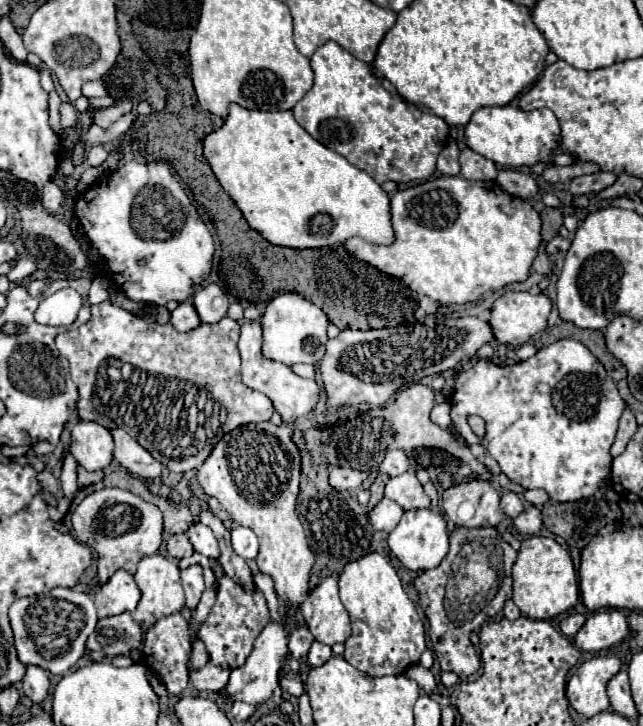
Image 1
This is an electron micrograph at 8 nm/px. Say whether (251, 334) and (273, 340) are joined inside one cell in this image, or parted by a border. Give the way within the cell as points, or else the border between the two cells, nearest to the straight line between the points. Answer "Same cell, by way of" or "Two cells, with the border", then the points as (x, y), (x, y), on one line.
Two cells, with the border (260, 320), (263, 332), (261, 351), (264, 355), (264, 358), (268, 358), (268, 360), (273, 360), (274, 362), (282, 363), (286, 366), (291, 367)

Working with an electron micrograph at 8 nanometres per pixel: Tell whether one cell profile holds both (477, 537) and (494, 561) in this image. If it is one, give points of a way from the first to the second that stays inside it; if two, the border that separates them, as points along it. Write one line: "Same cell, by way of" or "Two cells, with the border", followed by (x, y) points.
Same cell, by way of (482, 550)

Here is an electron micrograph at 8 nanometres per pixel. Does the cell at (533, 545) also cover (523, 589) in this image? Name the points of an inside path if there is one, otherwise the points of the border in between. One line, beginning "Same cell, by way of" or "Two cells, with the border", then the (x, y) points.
Same cell, by way of (536, 550), (516, 589)

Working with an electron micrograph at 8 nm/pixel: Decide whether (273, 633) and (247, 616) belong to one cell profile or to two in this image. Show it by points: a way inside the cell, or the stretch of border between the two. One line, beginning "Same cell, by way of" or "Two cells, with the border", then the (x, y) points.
Two cells, with the border (231, 669), (238, 668), (238, 666), (246, 662), (250, 652), (253, 650), (256, 638), (271, 621)

